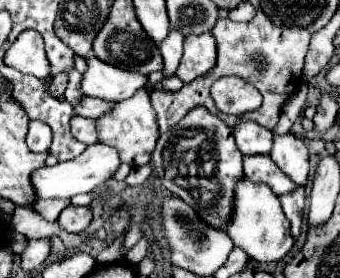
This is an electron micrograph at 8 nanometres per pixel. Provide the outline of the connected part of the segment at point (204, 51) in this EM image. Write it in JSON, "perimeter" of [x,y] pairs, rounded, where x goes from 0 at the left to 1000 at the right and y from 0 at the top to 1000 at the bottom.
{"perimeter":[[[621,119],[556,126],[556,133],[544,133],[538,205],[532,205],[532,227],[515,255],[515,270],[538,299],[556,299],[556,291],[615,263],[632,234],[632,212],[638,212],[638,169],[632,169],[632,140]]]}

